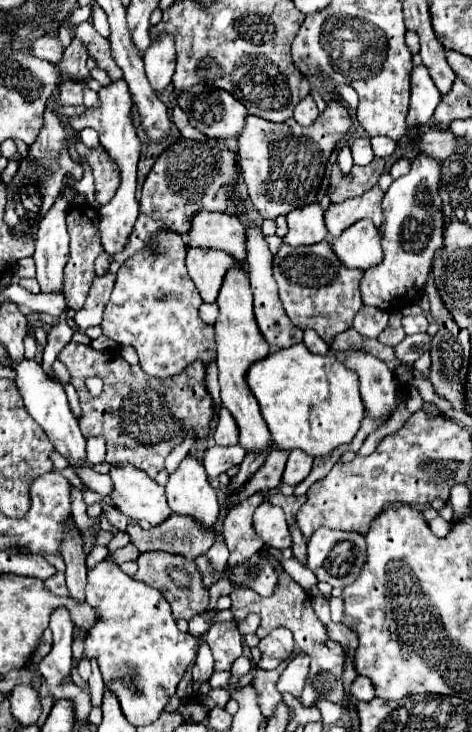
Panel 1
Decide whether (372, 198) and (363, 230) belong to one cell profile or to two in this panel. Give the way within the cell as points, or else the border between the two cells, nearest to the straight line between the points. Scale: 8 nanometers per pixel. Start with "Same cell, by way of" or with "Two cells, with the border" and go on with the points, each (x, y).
Two cells, with the border (330, 237), (339, 237), (344, 229), (349, 229), (350, 225), (362, 219), (372, 220), (374, 225), (379, 228)

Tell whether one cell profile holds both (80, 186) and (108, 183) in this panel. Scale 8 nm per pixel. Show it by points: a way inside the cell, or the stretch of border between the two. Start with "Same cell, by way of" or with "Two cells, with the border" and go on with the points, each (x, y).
Two cells, with the border (82, 157), (86, 158), (90, 162), (90, 165), (92, 166), (92, 173), (95, 183), (95, 201)

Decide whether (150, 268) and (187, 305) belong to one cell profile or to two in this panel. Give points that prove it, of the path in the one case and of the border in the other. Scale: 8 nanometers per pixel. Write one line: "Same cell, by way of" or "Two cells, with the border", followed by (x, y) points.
Same cell, by way of (172, 285)

